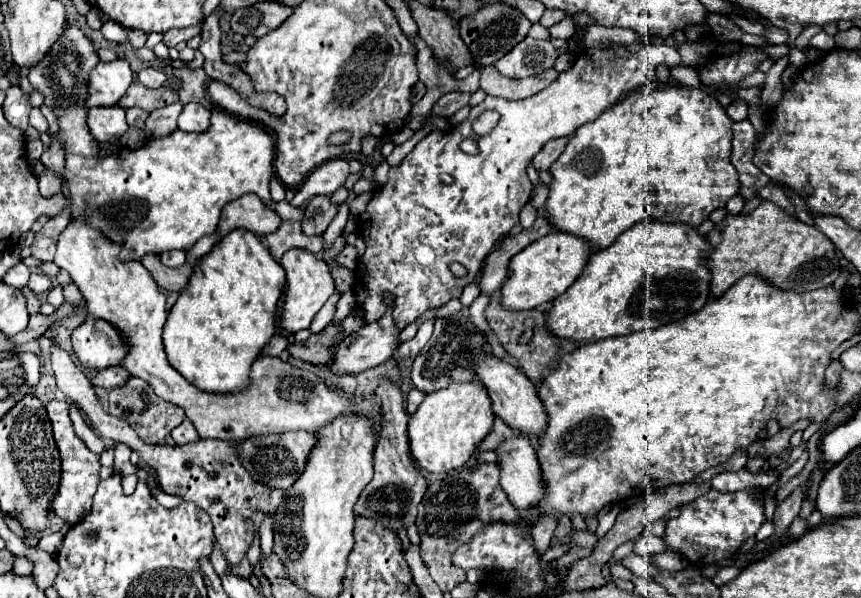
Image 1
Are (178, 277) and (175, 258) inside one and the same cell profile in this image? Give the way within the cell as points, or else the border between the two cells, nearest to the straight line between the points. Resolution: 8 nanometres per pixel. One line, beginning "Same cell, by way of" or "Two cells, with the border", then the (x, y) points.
Two cells, with the border (160, 255), (161, 261), (164, 263), (164, 266), (170, 268), (179, 268), (180, 266), (183, 266), (186, 262)

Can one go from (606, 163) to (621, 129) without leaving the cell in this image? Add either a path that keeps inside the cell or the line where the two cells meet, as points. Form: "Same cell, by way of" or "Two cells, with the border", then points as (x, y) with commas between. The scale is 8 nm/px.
Same cell, by way of (614, 147)

